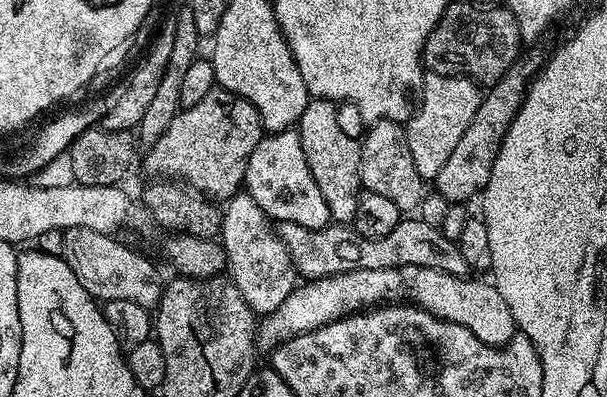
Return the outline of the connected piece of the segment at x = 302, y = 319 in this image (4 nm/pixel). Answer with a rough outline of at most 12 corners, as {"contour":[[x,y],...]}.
{"contour":[[435,268],[305,280],[258,321],[272,352],[382,304],[412,304],[483,344],[518,333],[492,281]]}

